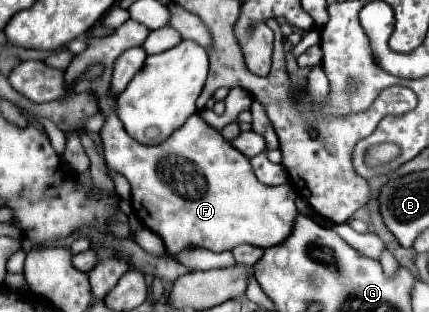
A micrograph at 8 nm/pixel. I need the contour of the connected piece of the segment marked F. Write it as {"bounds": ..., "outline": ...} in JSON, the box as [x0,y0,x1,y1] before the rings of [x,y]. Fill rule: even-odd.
{"bounds":[64,20,298,256],"outline":[[[126,20],[120,28],[116,28],[116,32],[112,36],[106,36],[106,38],[88,36],[86,50],[82,54],[74,56],[70,66],[64,70],[64,78],[66,78],[66,86],[70,88],[70,94],[90,92],[96,100],[98,112],[106,116],[106,122],[100,130],[100,142],[102,142],[104,158],[112,170],[120,172],[130,182],[134,216],[146,228],[154,230],[162,238],[170,256],[180,254],[186,246],[206,248],[212,252],[232,250],[240,244],[252,244],[252,246],[260,246],[260,248],[276,246],[278,242],[282,242],[286,238],[286,234],[290,234],[290,226],[294,224],[294,214],[298,214],[298,210],[294,206],[296,194],[290,190],[288,182],[280,184],[280,186],[264,186],[262,182],[258,182],[258,178],[252,172],[250,160],[242,152],[238,152],[230,142],[226,142],[222,138],[222,134],[218,130],[214,130],[212,126],[208,126],[198,114],[192,114],[182,128],[172,132],[172,136],[166,142],[156,144],[156,146],[144,146],[126,134],[116,110],[112,108],[112,106],[116,106],[116,96],[110,90],[112,68],[114,68],[116,58],[124,50],[134,48],[134,46],[142,46],[146,36],[148,36],[146,26],[142,26],[140,22],[134,22],[134,20]],[[96,62],[102,62],[108,74],[102,74],[102,78],[94,80],[94,82],[80,80],[80,84],[72,84],[88,66],[92,66]]]}

